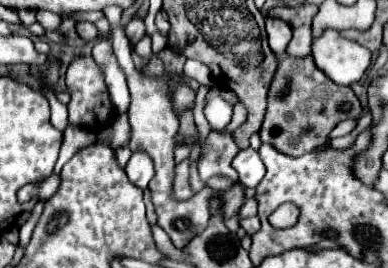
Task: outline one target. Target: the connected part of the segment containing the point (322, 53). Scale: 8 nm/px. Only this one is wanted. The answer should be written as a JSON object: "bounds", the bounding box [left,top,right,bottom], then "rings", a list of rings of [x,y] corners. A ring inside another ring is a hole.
{"bounds":[311,31,371,85],"rings":[[[325,31],[313,41],[311,55],[317,67],[339,85],[359,81],[371,65],[371,51],[357,41],[341,37],[337,31]]]}

